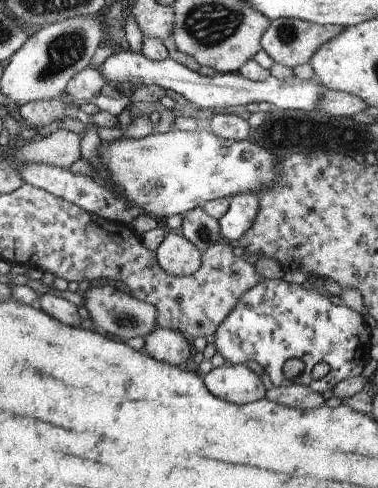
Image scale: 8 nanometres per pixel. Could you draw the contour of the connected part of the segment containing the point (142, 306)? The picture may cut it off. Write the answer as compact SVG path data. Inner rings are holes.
M112 285L90 286L82 294L82 299L84 309L88 312L93 327L98 333L106 333L106 335L120 337L122 341L126 341L126 339L132 339L132 337L144 339L157 327L157 311L153 305L140 301Z

